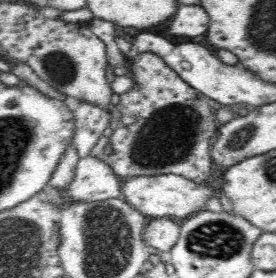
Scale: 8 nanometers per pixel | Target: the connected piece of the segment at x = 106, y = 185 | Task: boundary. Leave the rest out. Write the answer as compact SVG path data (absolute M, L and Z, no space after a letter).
M88 156L79 158L74 172L74 180L70 182L67 190L59 190L53 188L51 192L52 200L47 202L54 203L56 207L62 208L69 198L69 202L80 201L89 203L103 203L107 198L121 198L120 188L122 186L122 178L114 173L114 169L106 162L96 159L96 157Z

